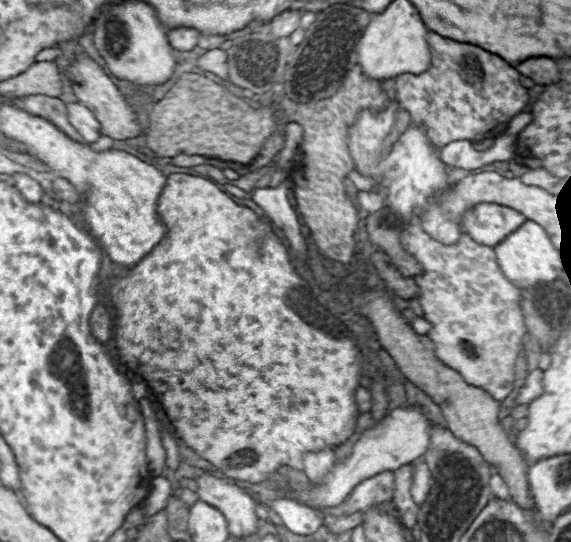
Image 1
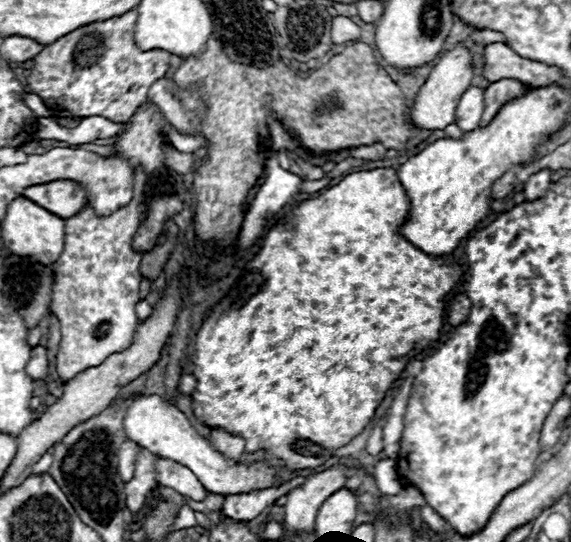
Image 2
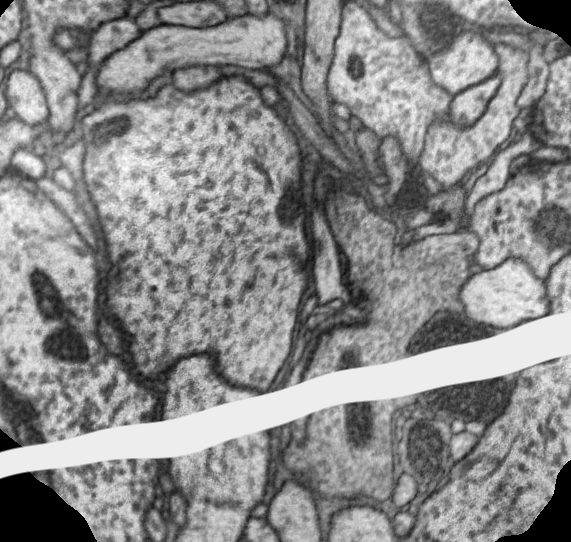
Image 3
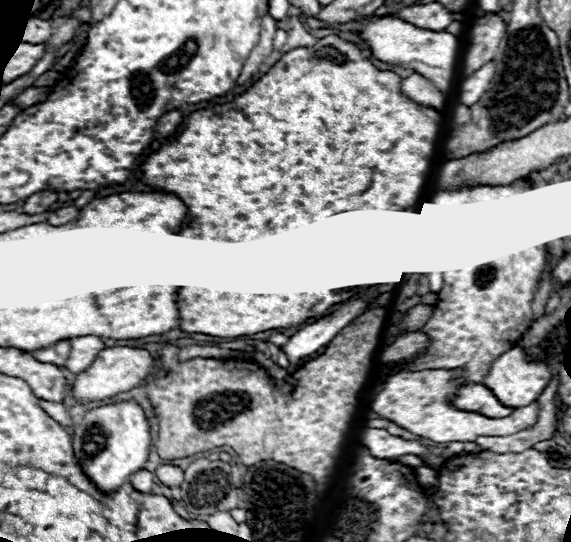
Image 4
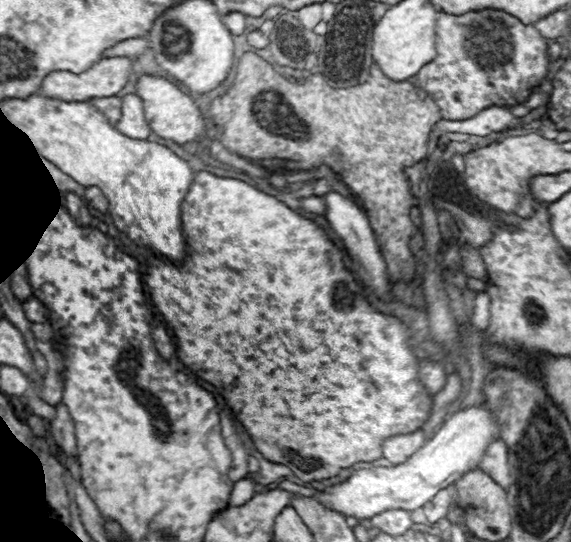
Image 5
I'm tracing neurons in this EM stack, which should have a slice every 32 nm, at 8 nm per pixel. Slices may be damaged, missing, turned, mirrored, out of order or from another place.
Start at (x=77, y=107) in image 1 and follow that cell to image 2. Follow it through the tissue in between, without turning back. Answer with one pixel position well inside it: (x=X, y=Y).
(x=469, y=110)

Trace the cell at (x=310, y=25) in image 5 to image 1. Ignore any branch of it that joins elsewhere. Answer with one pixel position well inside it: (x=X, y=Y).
(x=284, y=25)

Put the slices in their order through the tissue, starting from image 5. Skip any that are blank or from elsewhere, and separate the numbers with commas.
5, 4, 3, 2, 1

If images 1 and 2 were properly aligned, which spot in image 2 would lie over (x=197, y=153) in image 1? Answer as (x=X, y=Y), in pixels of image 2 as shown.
(x=362, y=143)

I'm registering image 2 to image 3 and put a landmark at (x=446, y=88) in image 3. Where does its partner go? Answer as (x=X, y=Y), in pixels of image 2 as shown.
(x=61, y=231)

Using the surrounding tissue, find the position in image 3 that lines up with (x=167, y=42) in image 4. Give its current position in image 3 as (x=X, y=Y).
(x=25, y=300)

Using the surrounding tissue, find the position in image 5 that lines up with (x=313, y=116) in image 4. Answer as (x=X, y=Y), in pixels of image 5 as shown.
(x=297, y=401)

